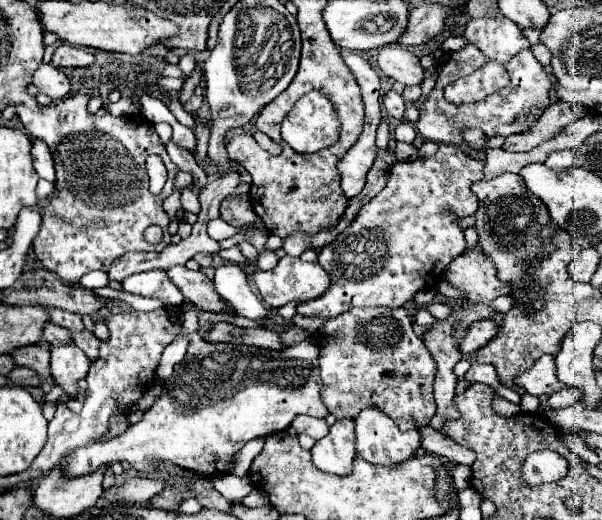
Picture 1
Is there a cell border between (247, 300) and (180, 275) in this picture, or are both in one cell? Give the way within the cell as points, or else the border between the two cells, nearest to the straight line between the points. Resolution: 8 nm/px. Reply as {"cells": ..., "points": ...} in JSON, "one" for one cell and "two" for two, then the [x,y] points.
{"cells":"two","points":[[212,279],[217,293],[227,302]]}

